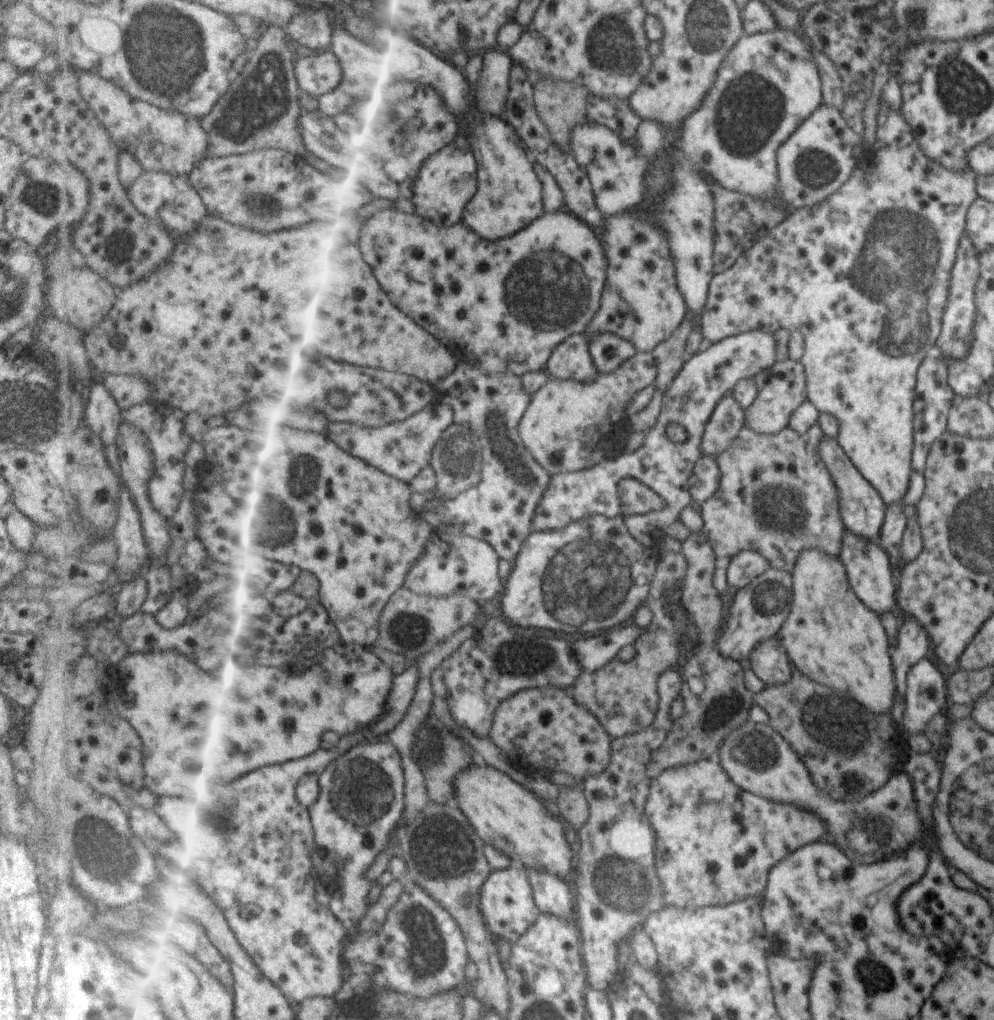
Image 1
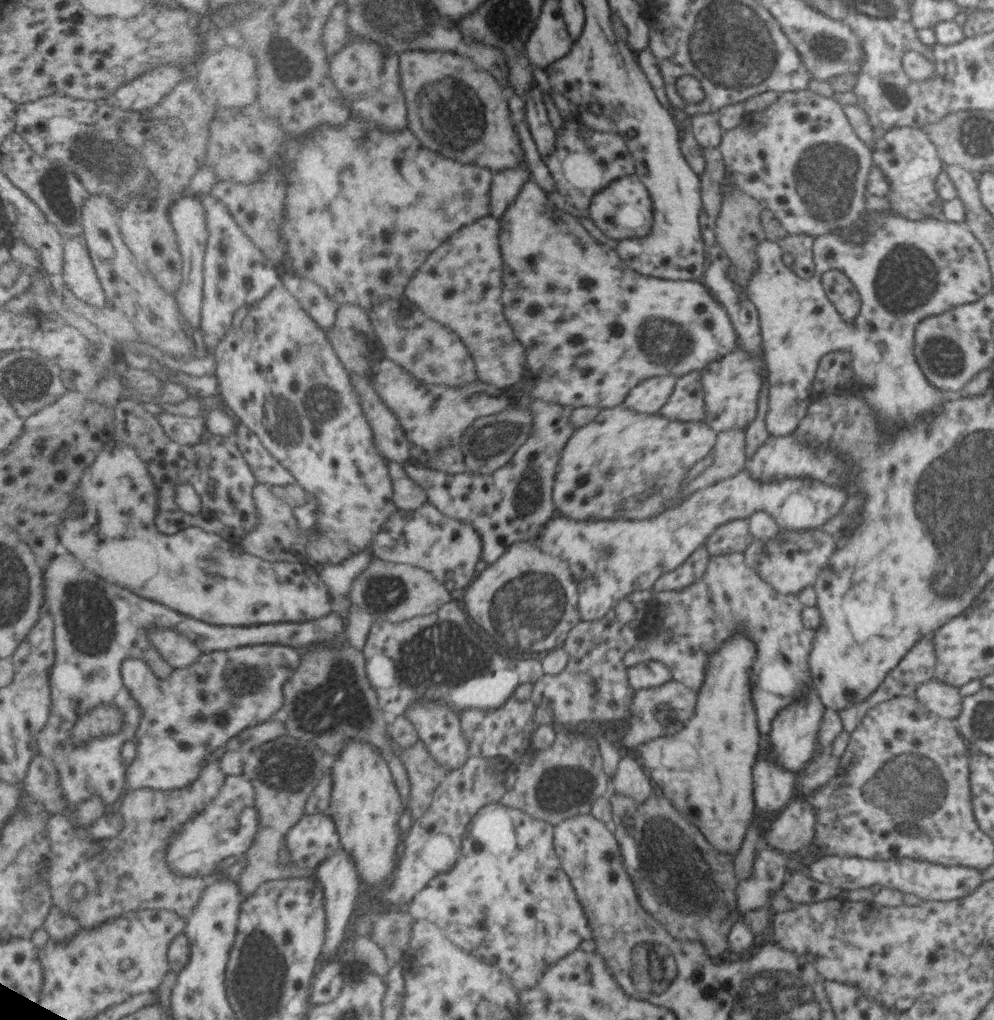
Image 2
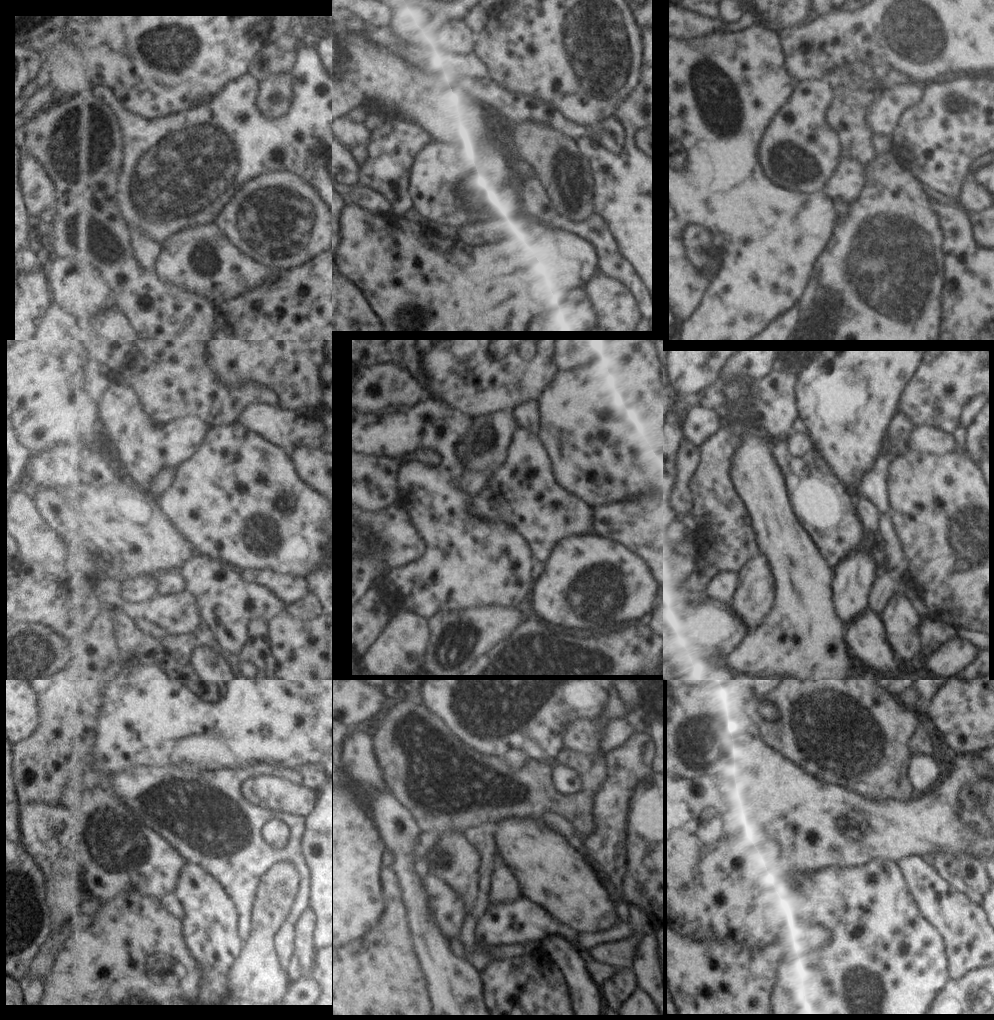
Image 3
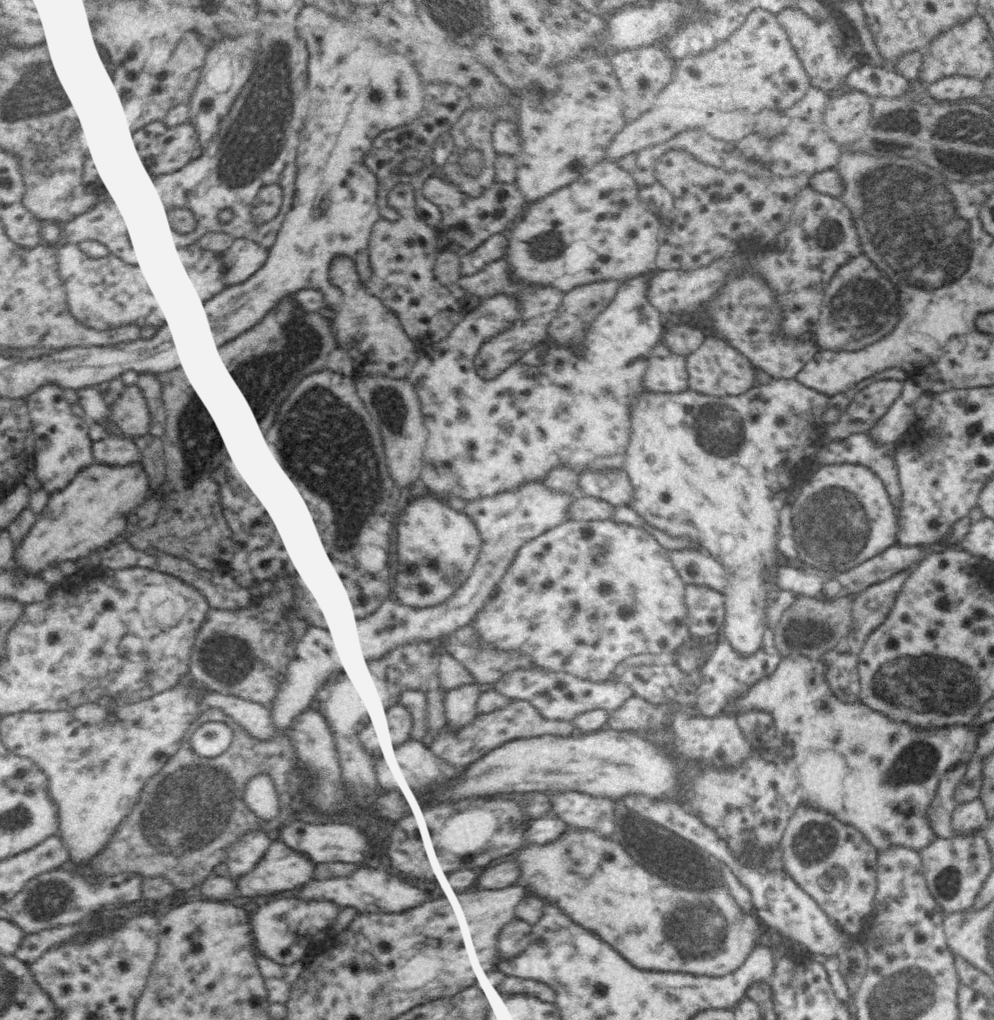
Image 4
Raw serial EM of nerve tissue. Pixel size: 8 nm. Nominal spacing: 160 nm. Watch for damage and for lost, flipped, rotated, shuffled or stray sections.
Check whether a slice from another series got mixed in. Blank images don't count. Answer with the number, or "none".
none

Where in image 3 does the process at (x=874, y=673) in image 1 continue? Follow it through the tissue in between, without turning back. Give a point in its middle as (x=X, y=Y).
(x=802, y=638)

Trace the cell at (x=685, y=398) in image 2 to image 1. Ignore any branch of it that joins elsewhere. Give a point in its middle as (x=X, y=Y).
(x=609, y=352)

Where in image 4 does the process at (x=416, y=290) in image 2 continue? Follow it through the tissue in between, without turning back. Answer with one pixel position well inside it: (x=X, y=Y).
(x=715, y=371)

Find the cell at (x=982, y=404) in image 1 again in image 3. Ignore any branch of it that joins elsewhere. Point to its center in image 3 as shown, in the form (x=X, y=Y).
(x=931, y=440)

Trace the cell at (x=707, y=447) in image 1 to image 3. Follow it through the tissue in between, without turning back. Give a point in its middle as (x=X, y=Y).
(x=701, y=423)

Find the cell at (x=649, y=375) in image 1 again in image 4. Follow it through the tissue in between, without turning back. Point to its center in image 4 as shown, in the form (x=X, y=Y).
(x=572, y=612)

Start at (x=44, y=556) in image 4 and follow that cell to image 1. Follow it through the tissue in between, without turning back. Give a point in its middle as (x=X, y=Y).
(x=508, y=816)

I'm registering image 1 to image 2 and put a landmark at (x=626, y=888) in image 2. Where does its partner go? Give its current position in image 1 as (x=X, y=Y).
(x=803, y=777)

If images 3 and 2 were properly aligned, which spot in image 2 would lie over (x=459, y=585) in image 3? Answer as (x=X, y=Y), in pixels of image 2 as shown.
(x=419, y=549)

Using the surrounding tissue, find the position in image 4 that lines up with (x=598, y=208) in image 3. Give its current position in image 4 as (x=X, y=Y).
(x=786, y=662)

